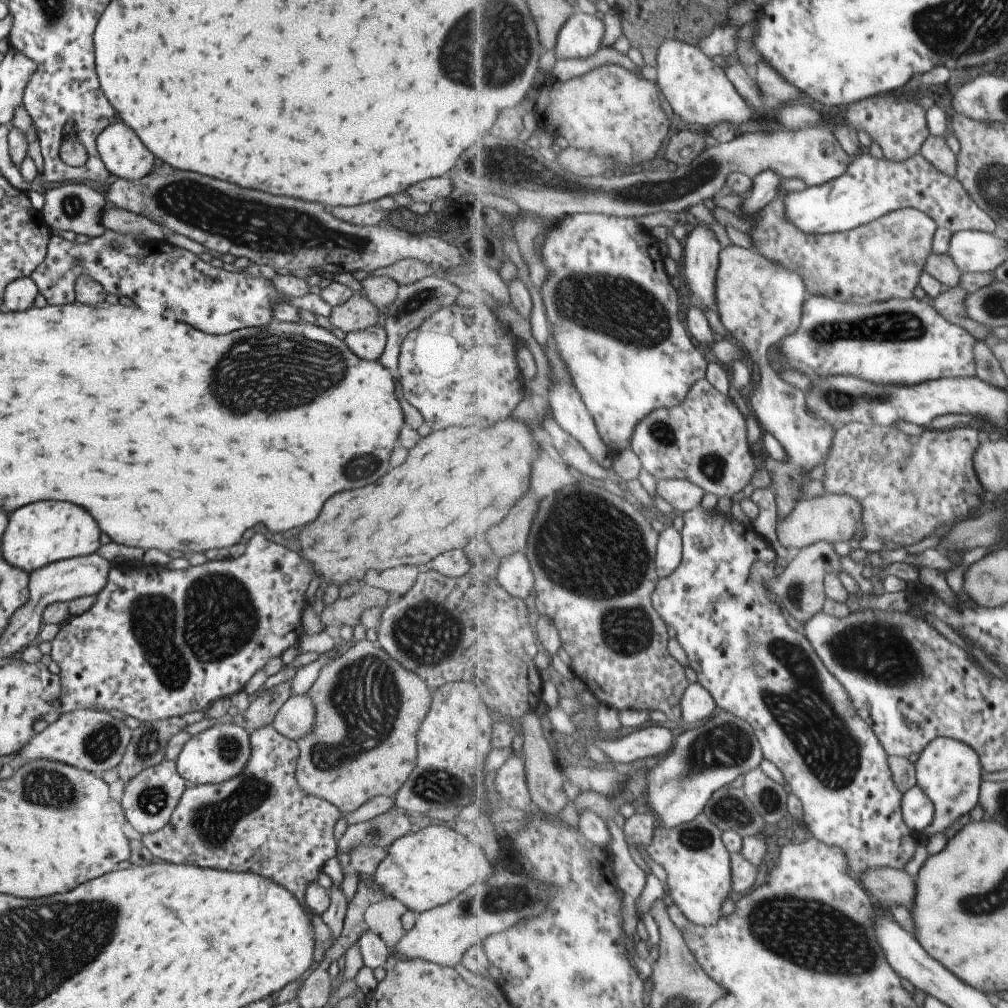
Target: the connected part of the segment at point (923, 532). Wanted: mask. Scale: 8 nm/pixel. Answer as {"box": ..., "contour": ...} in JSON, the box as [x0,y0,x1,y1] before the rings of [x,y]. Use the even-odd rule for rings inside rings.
{"box":[823,423,984,552],"contour":[[[853,423],[838,428],[833,448],[824,462],[826,477],[823,486],[826,494],[850,494],[864,506],[863,523],[869,544],[863,548],[881,552],[887,542],[901,545],[915,544],[933,534],[945,522],[974,516],[983,502],[984,486],[976,476],[975,456],[981,446],[981,434],[973,426],[961,426],[950,430],[926,429],[920,435],[905,434],[893,427],[882,427],[865,423]]]}

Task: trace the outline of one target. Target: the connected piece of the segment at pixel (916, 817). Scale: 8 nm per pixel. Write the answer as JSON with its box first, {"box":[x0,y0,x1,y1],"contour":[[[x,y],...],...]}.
{"box":[905,785,935,832],"contour":[[[913,785],[905,792],[905,818],[914,832],[925,830],[935,818],[935,803],[919,785]]]}

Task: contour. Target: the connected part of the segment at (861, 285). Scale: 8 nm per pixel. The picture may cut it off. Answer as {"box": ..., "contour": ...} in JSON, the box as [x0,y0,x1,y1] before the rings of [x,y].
{"box":[746,192,937,304],"contour":[[[783,192],[775,197],[766,207],[763,207],[756,213],[747,215],[746,218],[752,227],[749,229],[747,234],[752,240],[752,248],[754,251],[765,255],[769,260],[774,263],[778,263],[779,266],[785,267],[787,270],[796,272],[806,284],[806,290],[809,295],[823,295],[826,297],[833,297],[839,302],[854,302],[861,304],[873,304],[891,299],[910,299],[913,297],[913,290],[917,288],[917,284],[920,284],[920,276],[925,271],[926,265],[928,264],[927,258],[931,256],[931,246],[933,246],[933,236],[937,232],[936,219],[931,218],[928,214],[921,212],[919,209],[909,207],[908,209],[901,209],[889,214],[884,217],[878,218],[877,220],[871,221],[870,223],[858,226],[850,231],[836,232],[836,233],[823,233],[813,234],[804,231],[801,227],[798,227],[793,221],[788,219],[788,212],[786,211],[786,193]]]}

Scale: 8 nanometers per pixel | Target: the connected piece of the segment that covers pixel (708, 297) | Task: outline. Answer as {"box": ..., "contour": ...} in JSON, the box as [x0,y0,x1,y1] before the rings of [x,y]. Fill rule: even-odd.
{"box":[684,223,721,310],"contour":[[[694,223],[692,231],[686,235],[686,245],[684,247],[684,272],[689,288],[692,290],[693,300],[691,303],[703,310],[707,306],[716,309],[716,276],[720,265],[721,244],[715,236],[715,232],[705,223]]]}

